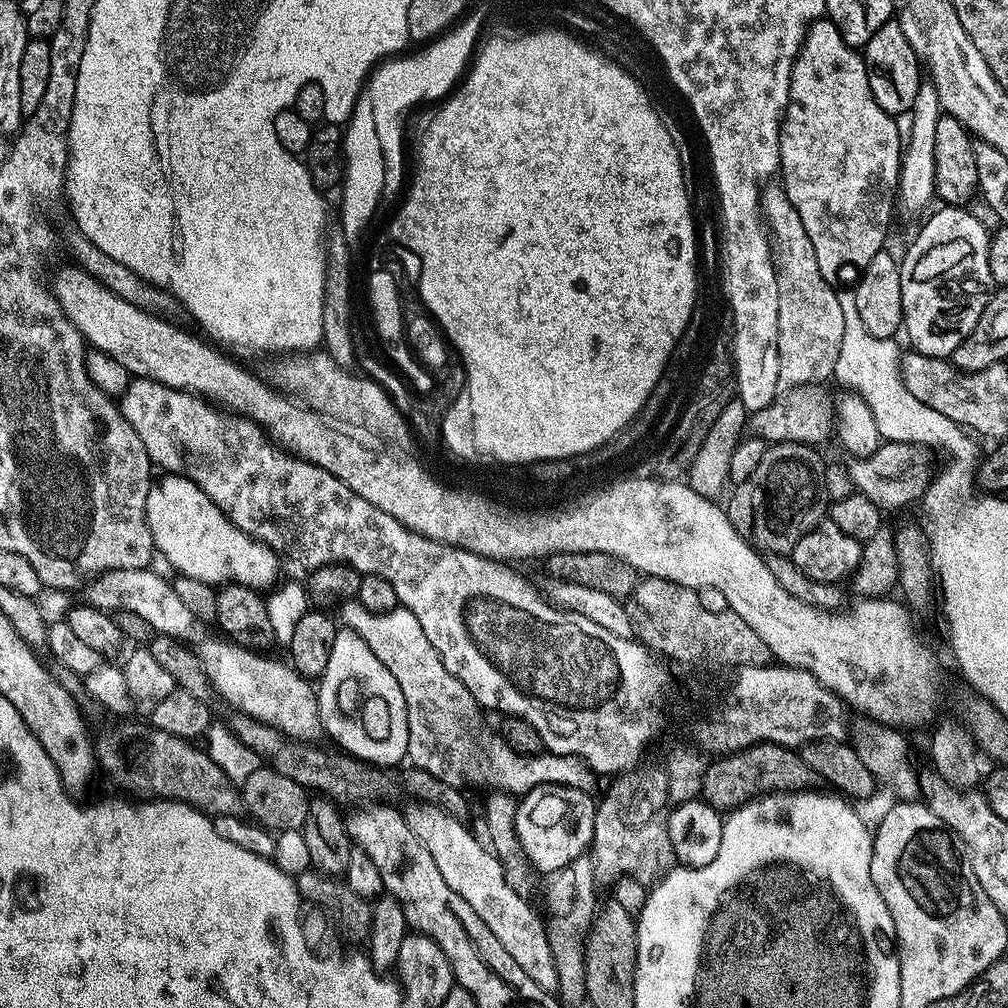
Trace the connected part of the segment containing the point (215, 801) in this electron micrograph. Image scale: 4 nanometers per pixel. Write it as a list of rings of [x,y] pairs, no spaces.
[[[124,718],[119,722],[112,722],[116,724],[108,724],[100,733],[94,736],[94,749],[96,751],[96,763],[101,773],[105,772],[114,783],[120,788],[125,788],[128,792],[133,792],[133,797],[143,798],[145,800],[177,800],[183,804],[189,804],[190,807],[196,808],[199,812],[204,813],[209,818],[217,816],[230,816],[241,811],[242,805],[237,789],[234,787],[232,780],[226,778],[226,774],[222,774],[222,766],[218,766],[218,762],[214,762],[214,758],[210,758],[210,754],[199,743],[183,740],[177,738],[175,734],[166,734],[166,730],[158,730],[152,727],[151,723],[144,722],[144,724],[131,724],[131,719]]]

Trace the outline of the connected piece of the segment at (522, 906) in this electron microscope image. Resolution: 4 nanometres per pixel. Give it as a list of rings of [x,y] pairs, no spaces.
[[[421,806],[417,812],[408,812],[406,819],[410,830],[414,830],[414,838],[426,846],[430,858],[438,866],[446,886],[454,890],[454,894],[467,902],[474,909],[474,914],[486,922],[490,934],[502,942],[506,954],[522,966],[522,971],[529,976],[542,990],[555,993],[559,989],[558,970],[554,966],[552,941],[549,929],[544,929],[540,916],[527,903],[525,897],[514,894],[506,882],[506,874],[502,874],[502,866],[492,853],[491,847],[476,841],[468,830],[469,825],[452,817],[440,806]]]

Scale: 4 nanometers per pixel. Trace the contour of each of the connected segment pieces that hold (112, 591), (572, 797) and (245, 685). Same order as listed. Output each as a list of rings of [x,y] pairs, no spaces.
[[[147,567],[134,570],[119,568],[113,572],[104,572],[87,587],[87,603],[95,608],[103,608],[109,614],[127,612],[129,617],[139,614],[146,618],[146,622],[150,622],[153,633],[184,638],[191,630],[192,623],[196,624],[198,619],[190,610],[186,610],[186,605],[178,599],[178,594],[174,594],[171,583],[152,571],[151,567]]]
[[[540,784],[524,793],[516,810],[516,833],[524,842],[524,853],[541,873],[566,868],[574,858],[589,851],[594,834],[594,814],[597,801],[582,790],[561,784]]]
[[[223,643],[210,645],[208,653],[202,656],[213,691],[236,708],[234,710],[265,726],[280,729],[293,741],[315,741],[315,736],[321,735],[322,725],[313,685],[308,685],[311,683],[291,667],[283,668],[272,660],[263,660],[247,647]]]

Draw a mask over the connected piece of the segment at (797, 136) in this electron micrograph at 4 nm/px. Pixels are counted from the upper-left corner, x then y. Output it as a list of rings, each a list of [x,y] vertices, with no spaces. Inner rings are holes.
[[[824,88],[810,94],[806,92],[802,98],[790,90],[788,108],[780,126],[779,175],[784,176],[782,191],[806,228],[824,280],[835,281],[835,276],[847,264],[863,270],[874,254],[885,251],[884,239],[892,224],[892,207],[895,209],[898,204],[900,156],[894,156],[894,148],[890,146],[874,146],[870,132],[858,120],[858,104],[854,98],[846,98],[846,90]]]

